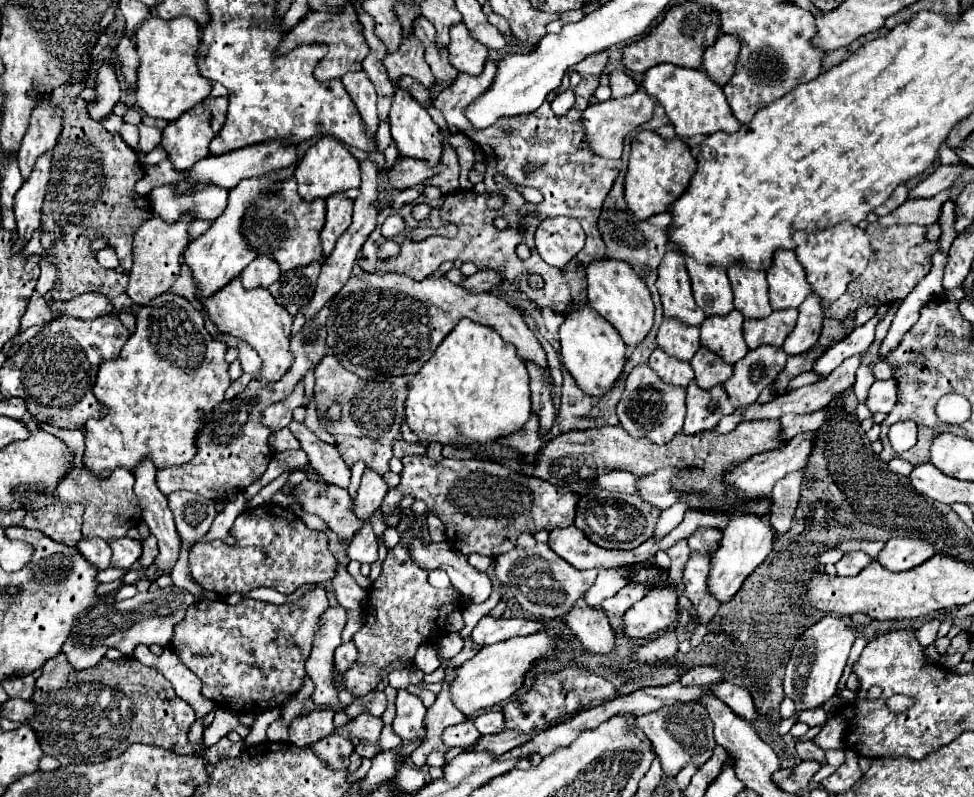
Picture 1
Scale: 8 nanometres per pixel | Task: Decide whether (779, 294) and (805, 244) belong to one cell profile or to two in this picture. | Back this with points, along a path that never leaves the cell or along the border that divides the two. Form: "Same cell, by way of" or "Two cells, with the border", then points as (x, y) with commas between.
Two cells, with the border (795, 249), (798, 262), (800, 262), (800, 264), (804, 267), (804, 270), (806, 271), (806, 278), (808, 279), (809, 285), (812, 287), (812, 293)

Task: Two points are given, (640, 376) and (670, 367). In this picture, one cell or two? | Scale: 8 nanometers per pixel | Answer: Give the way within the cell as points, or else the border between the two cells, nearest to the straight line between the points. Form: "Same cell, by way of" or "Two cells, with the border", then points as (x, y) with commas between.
Two cells, with the border (648, 361), (654, 372), (664, 382), (669, 383), (669, 385), (686, 387)

